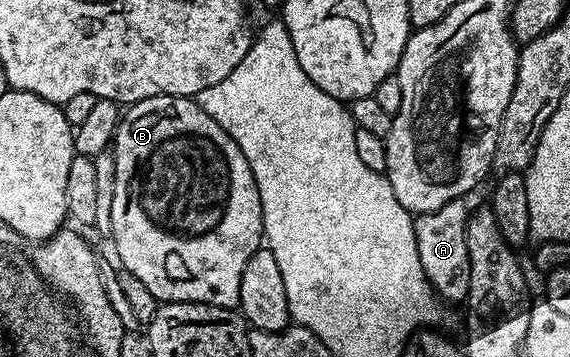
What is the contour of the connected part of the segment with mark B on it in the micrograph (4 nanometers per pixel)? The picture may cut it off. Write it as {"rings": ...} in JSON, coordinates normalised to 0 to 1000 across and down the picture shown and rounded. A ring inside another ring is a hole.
{"rings":[[[275,266],[244,289],[230,289],[219,303],[207,339],[196,420],[204,451],[204,541],[196,549],[193,658],[200,669],[200,703],[214,734],[212,745],[246,776],[246,787],[253,787],[253,798],[260,798],[263,818],[284,849],[363,849],[409,863],[418,843],[428,742],[435,742],[435,720],[442,720],[442,709],[449,709],[463,681],[456,529],[449,529],[449,496],[428,429],[421,429],[421,406],[414,406],[414,395],[407,395],[407,384],[393,373],[393,361],[386,361],[386,350],[379,350],[379,339],[372,339],[372,328],[365,328],[365,317],[358,317],[358,305],[339,275],[325,266]]]}

